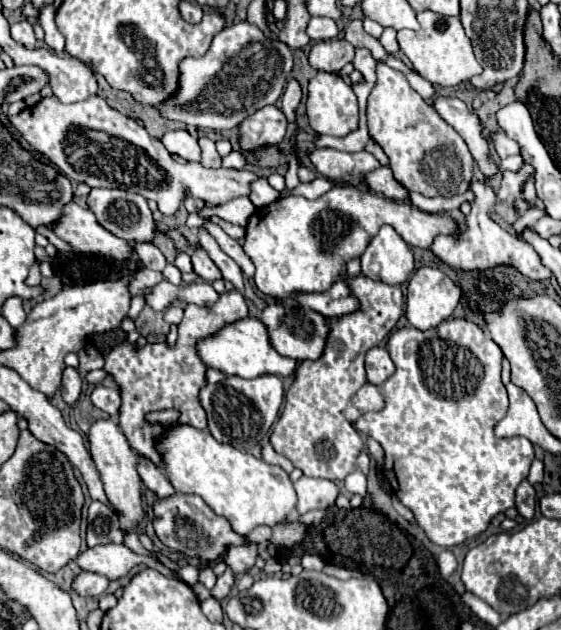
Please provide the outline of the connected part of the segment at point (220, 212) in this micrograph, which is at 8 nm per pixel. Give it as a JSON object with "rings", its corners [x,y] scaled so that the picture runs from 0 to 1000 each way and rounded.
{"rings":[[[426,313],[396,325],[364,329],[353,341],[357,344],[385,341],[405,352],[439,360],[444,346],[455,338],[455,332],[442,313]]]}

